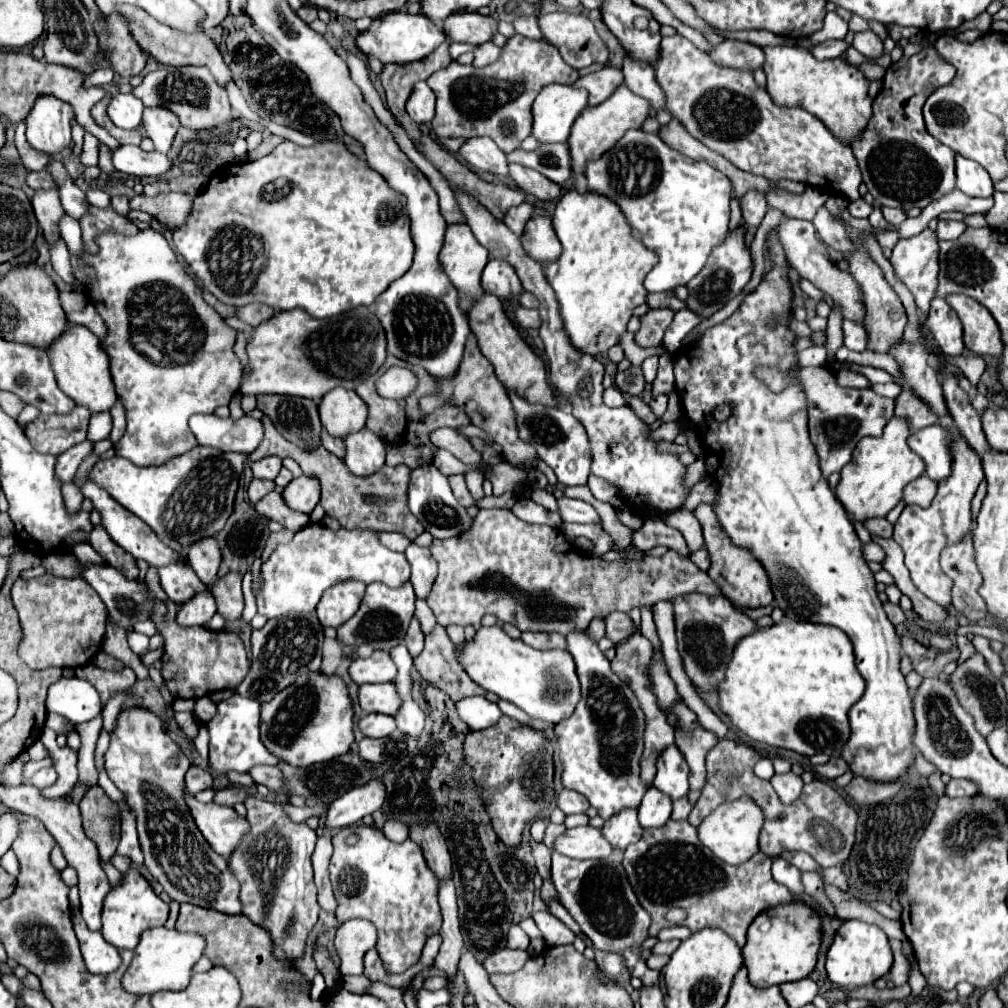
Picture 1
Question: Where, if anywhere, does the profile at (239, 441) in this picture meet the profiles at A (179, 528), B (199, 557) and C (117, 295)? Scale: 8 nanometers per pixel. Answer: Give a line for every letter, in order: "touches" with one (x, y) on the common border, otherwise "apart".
A: touches (222, 450)
B: apart
C: touches (189, 425)

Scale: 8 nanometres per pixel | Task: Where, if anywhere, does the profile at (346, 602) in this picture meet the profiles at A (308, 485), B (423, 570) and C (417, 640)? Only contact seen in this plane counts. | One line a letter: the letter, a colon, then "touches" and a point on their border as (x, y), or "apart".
A: apart
B: apart
C: apart

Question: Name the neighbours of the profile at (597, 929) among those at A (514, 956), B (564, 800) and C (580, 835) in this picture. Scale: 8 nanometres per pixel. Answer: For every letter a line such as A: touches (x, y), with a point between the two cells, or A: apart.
A: apart
B: apart
C: touches (579, 859)

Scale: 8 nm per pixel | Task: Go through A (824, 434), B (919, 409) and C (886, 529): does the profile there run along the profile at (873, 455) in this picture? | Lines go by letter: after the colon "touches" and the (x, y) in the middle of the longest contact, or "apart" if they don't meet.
A: touches (861, 439)
B: touches (906, 422)
C: touches (874, 517)

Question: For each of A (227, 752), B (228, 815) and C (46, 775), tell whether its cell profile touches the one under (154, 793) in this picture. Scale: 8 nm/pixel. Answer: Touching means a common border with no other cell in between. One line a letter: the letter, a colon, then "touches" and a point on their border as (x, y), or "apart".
A: apart
B: touches (200, 830)
C: apart

